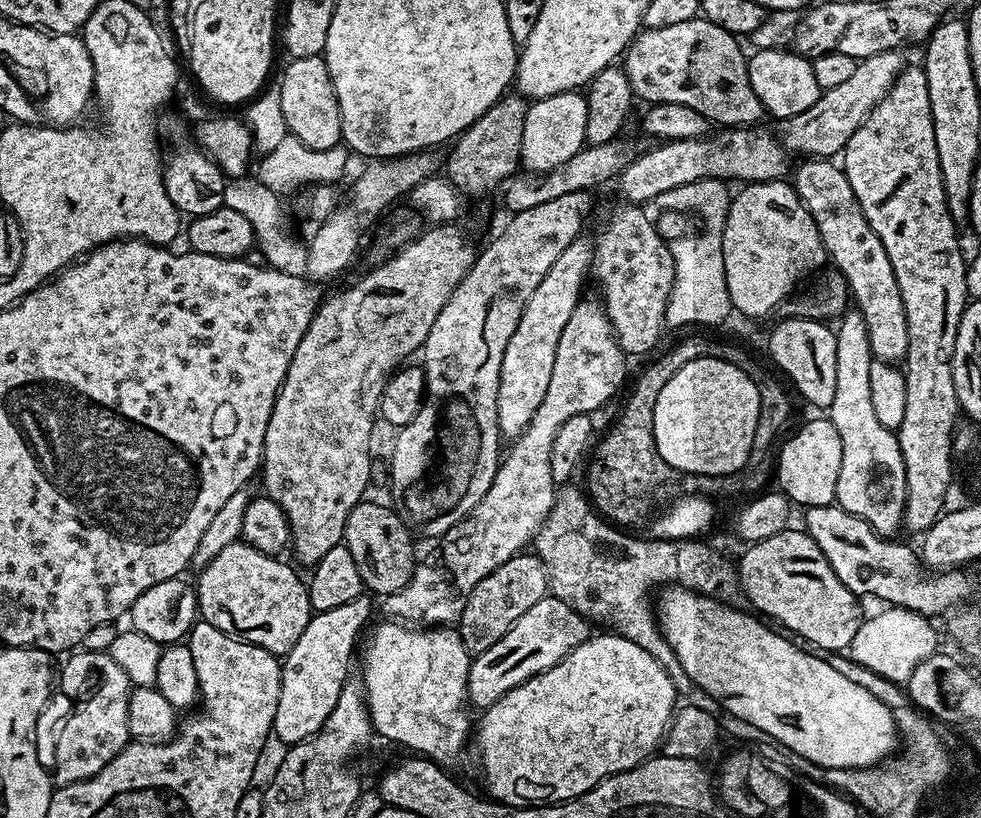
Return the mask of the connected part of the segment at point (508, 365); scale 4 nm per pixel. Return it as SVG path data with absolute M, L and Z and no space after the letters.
M587 235L577 236L575 242L562 250L562 255L546 270L546 278L538 282L538 290L530 294L530 302L526 302L526 310L522 310L522 318L518 318L518 326L514 326L514 334L510 342L506 342L506 354L502 354L502 370L498 378L498 426L500 435L505 441L512 442L521 436L530 426L530 418L534 418L538 406L542 406L542 398L546 398L546 390L550 387L550 374L554 374L554 354L558 354L558 338L562 338L562 329L570 322L570 314L582 299L580 292L584 288L592 267L592 245Z

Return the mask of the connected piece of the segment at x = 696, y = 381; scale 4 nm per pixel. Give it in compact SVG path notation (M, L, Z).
M703 356L682 366L666 386L654 406L654 438L658 454L670 462L681 474L697 476L729 476L748 463L750 445L754 442L756 428L756 384L740 372L738 366Z

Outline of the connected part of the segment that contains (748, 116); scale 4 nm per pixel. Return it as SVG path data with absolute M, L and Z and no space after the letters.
M697 18L690 22L678 22L675 26L662 26L661 28L644 28L637 32L631 44L628 45L623 57L622 67L626 78L632 87L633 97L640 96L649 105L653 104L677 104L678 106L690 106L690 110L698 110L698 114L702 114L709 122L716 126L756 126L761 123L760 119L765 119L766 113L762 102L758 102L758 94L754 94L754 86L750 86L750 74L748 73L748 62L746 52L740 49L741 41L737 37L732 36L726 30L722 30L722 26L714 26L714 22Z

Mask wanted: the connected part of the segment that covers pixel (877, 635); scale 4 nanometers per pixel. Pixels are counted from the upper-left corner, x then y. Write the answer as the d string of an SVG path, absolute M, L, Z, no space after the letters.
M888 606L883 610L885 612L880 612L861 623L858 634L854 634L852 639L850 655L862 667L869 668L873 677L881 676L904 686L918 664L937 651L936 632L932 629L933 621L929 617L911 612L908 608Z

